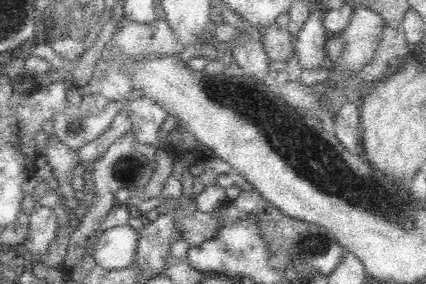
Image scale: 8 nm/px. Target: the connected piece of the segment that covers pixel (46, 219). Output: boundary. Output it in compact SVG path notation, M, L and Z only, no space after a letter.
M37 206L29 217L26 248L33 256L42 256L59 232L58 218L47 207Z

